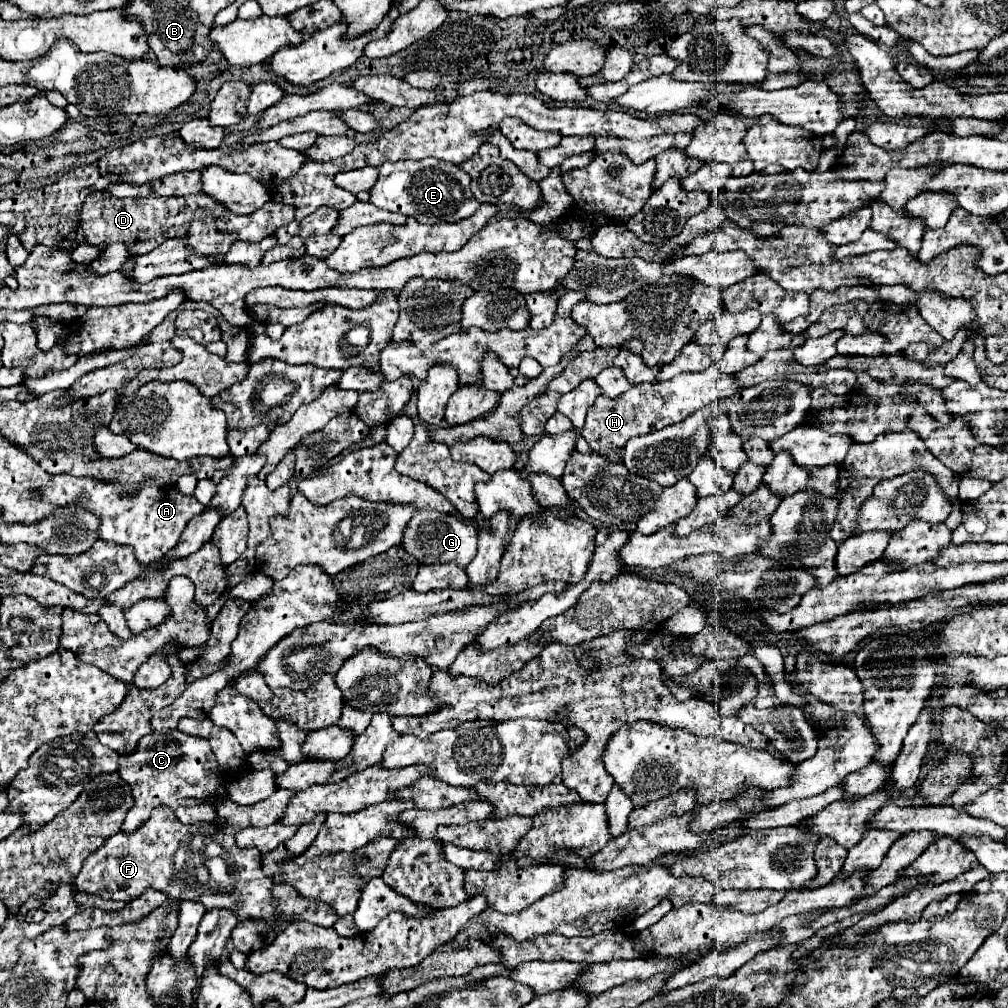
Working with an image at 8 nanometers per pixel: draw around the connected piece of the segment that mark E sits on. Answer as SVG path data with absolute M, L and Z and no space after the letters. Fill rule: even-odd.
M432 157L422 161L384 163L380 167L380 179L370 191L370 201L380 209L416 217L416 221L426 225L456 223L474 215L474 211L480 207L474 195L470 195L470 175L466 175L454 163Z

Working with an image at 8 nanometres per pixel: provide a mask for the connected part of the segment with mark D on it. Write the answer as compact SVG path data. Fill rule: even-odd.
M108 191L92 193L82 207L82 221L86 241L104 251L112 243L124 243L128 255L146 255L154 247L162 245L166 239L182 237L198 251L198 255L214 255L214 259L222 259L230 245L236 241L234 233L220 233L214 227L214 221L224 211L224 205L216 203L206 193L162 199L162 197L146 197L146 199L118 199Z

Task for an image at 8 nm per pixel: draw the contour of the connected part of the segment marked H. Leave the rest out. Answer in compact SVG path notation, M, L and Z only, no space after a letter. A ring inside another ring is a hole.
M712 365L702 373L682 373L664 383L642 383L630 387L630 391L618 397L600 395L594 401L594 405L588 409L582 435L594 453L608 455L614 449L622 449L628 439L636 435L648 435L652 431L680 423L694 411L718 399L726 399L734 395L736 389L738 389L738 379L734 375L722 373L716 365Z

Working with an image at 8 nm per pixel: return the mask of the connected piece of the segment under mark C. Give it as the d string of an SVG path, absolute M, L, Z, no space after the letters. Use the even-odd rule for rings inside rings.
M178 729L170 731L156 731L152 735L146 735L136 751L132 755L120 757L120 769L118 775L132 787L134 807L128 811L126 821L122 825L122 831L136 831L146 819L150 819L150 813L158 805L166 807L194 807L198 803L204 803L204 799L214 797L220 783L220 771L216 757L210 749L208 739L194 737L180 733Z

